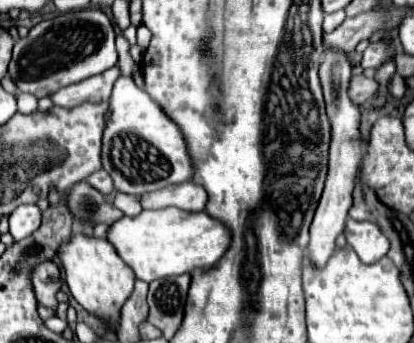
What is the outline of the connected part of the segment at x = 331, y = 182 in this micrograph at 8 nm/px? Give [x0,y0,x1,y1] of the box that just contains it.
[307,48,361,268]

